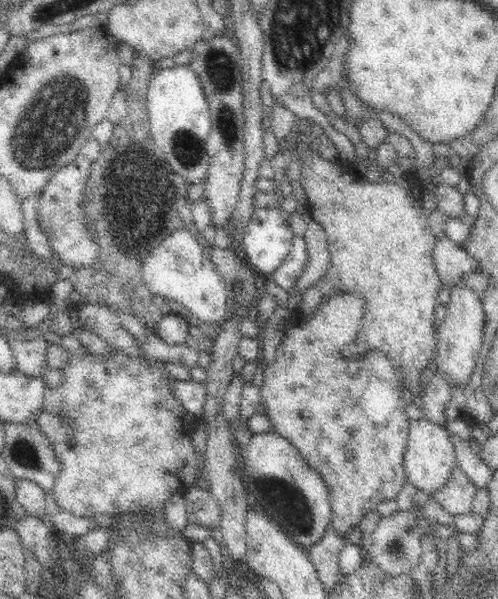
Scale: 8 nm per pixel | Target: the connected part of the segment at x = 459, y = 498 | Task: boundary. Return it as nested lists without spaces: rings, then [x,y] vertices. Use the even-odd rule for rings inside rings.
[[[456,467],[452,481],[435,493],[433,499],[448,515],[458,517],[471,511],[476,492],[470,480]]]

